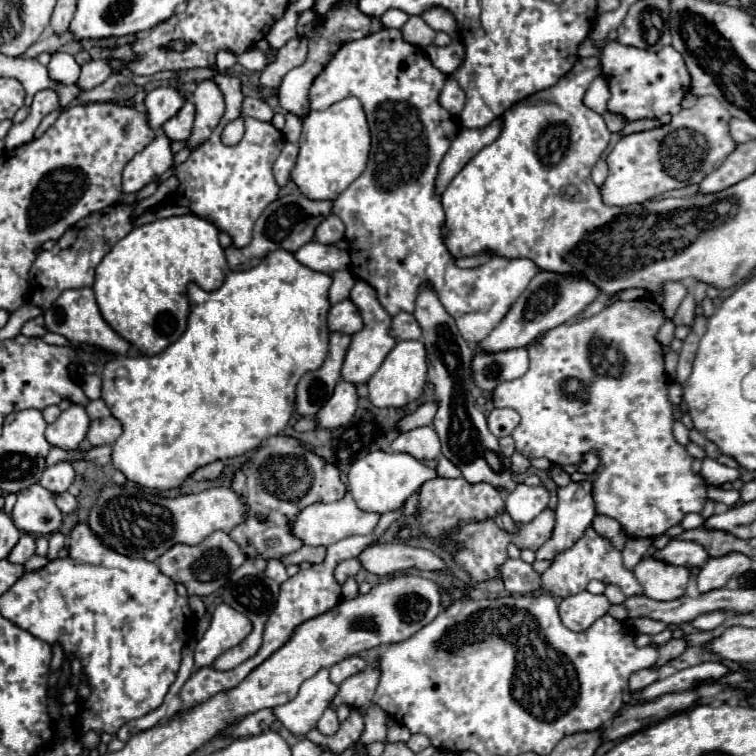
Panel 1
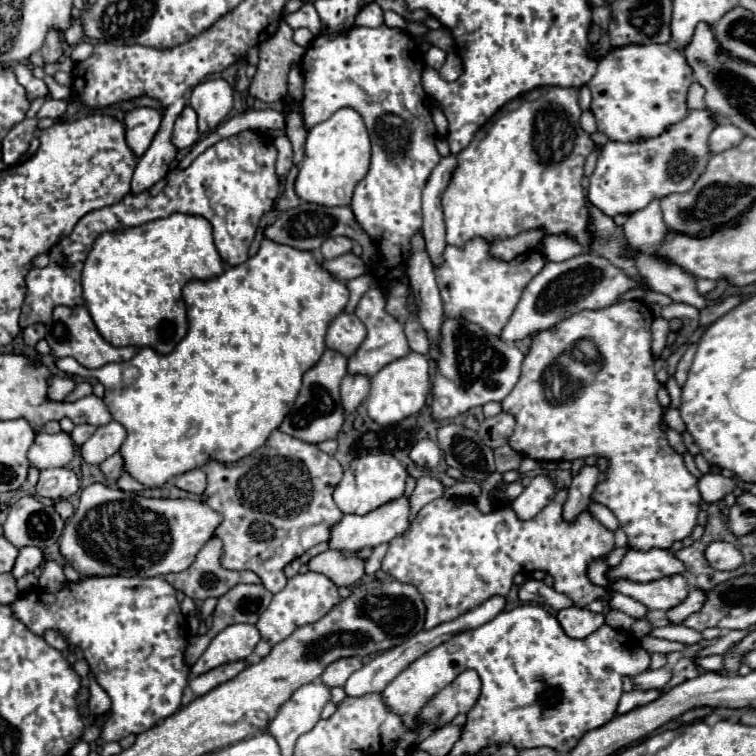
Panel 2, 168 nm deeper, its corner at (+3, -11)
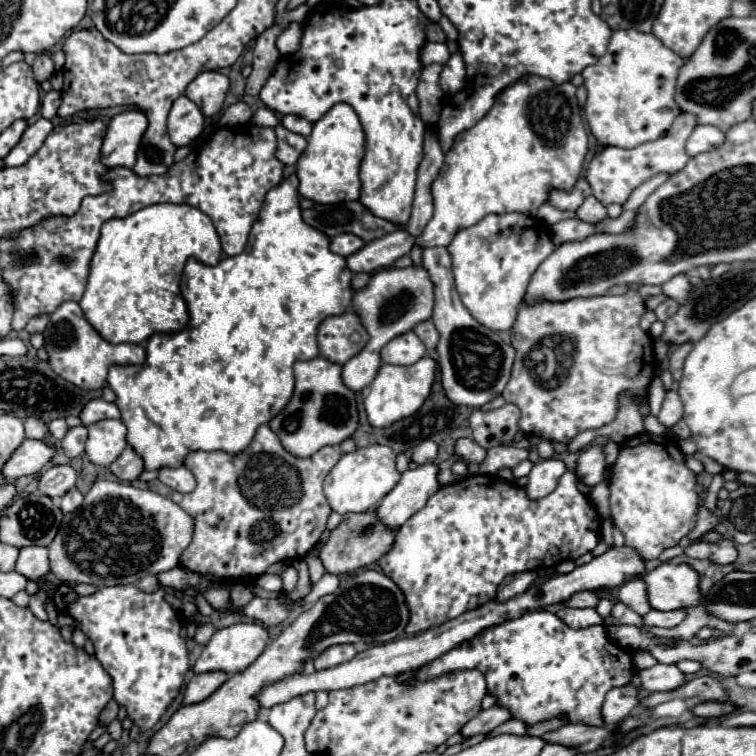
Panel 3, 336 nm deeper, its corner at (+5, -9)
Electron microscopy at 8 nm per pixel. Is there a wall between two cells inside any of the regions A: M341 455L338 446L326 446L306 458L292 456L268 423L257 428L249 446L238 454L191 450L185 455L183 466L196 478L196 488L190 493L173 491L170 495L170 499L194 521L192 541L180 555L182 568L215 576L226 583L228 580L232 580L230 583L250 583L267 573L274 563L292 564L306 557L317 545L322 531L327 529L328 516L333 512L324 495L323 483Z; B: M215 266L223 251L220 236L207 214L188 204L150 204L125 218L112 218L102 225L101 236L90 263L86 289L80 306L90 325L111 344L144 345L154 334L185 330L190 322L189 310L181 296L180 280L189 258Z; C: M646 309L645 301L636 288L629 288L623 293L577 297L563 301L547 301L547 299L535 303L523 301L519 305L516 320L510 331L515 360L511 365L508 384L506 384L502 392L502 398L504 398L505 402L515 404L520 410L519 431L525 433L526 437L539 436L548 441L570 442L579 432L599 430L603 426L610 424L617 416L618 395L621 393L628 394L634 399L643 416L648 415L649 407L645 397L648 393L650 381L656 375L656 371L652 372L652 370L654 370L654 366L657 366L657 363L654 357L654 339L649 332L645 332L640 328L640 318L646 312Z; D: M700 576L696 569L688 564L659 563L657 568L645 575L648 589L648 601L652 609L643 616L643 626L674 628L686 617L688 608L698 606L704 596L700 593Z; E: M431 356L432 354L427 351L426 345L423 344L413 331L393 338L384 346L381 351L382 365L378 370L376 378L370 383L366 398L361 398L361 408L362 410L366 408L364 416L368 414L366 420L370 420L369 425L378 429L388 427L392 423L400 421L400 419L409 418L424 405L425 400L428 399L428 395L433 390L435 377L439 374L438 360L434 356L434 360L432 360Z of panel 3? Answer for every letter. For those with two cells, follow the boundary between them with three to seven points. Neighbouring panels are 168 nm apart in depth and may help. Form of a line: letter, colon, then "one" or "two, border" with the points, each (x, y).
A: one
B: one
C: one
D: two, border (652, 609), (669, 610), (682, 608), (686, 610)
E: two, border (429, 353), (410, 365), (382, 363)

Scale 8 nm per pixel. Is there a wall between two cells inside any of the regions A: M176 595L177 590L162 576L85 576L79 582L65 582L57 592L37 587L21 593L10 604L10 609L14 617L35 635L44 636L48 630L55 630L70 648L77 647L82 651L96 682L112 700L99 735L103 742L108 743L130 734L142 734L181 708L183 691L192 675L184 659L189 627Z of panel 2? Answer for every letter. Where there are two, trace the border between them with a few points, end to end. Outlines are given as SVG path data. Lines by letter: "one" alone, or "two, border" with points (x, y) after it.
A: one

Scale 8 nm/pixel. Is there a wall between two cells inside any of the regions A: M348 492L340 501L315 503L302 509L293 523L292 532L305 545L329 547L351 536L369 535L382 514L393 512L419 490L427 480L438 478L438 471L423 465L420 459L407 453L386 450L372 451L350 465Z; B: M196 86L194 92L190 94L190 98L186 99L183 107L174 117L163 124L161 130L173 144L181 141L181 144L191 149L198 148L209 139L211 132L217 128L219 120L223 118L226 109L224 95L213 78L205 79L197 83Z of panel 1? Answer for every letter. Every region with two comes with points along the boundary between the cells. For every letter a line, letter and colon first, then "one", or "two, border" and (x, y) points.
A: two, border (348, 492), (359, 508), (381, 514)
B: two, border (190, 97), (195, 113), (192, 129), (184, 144)

